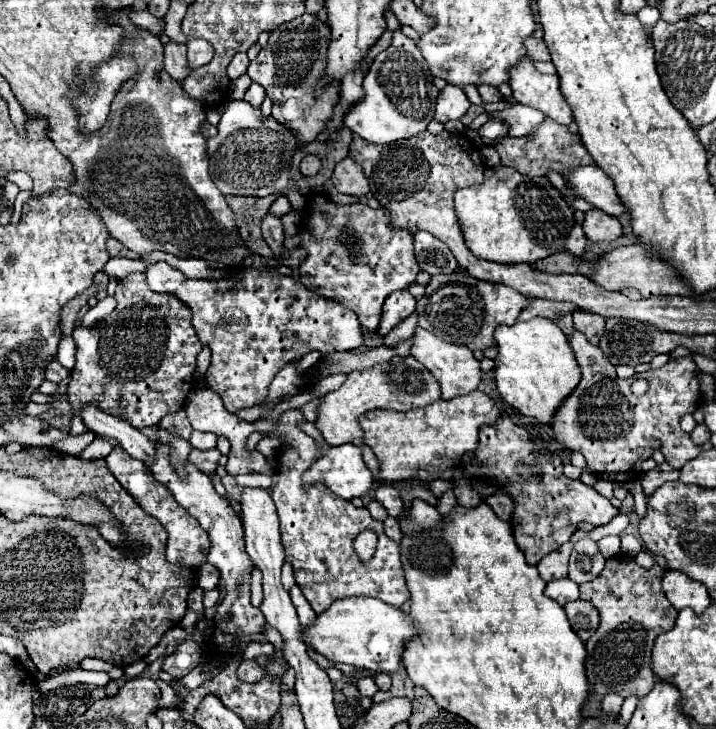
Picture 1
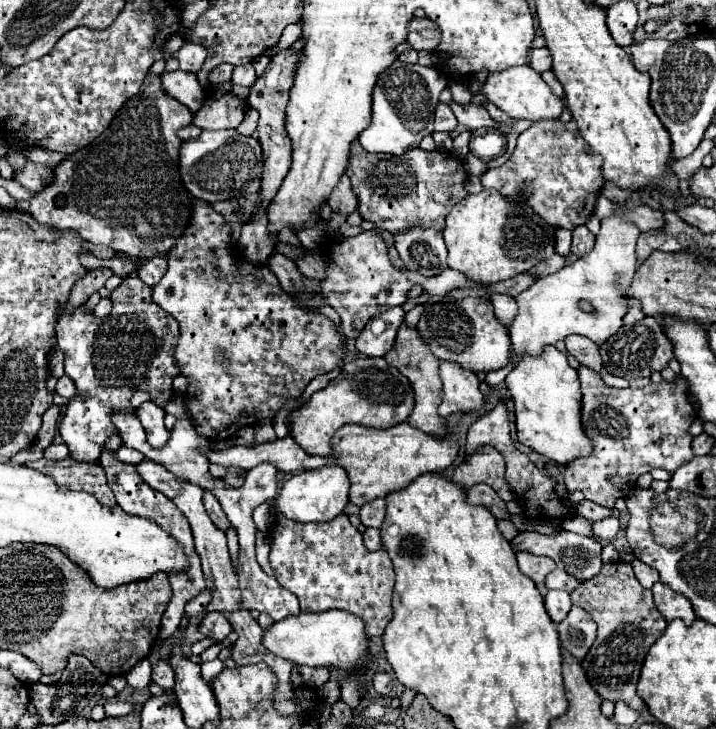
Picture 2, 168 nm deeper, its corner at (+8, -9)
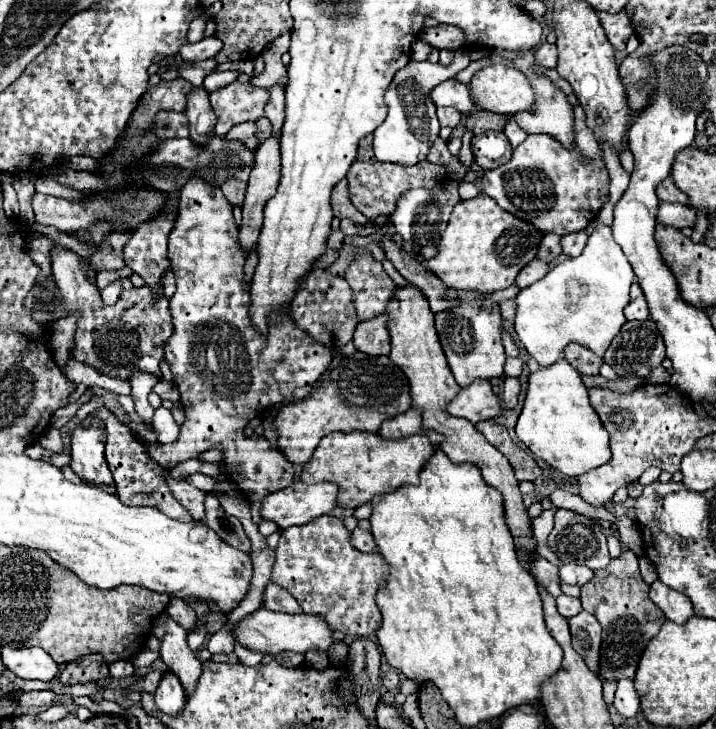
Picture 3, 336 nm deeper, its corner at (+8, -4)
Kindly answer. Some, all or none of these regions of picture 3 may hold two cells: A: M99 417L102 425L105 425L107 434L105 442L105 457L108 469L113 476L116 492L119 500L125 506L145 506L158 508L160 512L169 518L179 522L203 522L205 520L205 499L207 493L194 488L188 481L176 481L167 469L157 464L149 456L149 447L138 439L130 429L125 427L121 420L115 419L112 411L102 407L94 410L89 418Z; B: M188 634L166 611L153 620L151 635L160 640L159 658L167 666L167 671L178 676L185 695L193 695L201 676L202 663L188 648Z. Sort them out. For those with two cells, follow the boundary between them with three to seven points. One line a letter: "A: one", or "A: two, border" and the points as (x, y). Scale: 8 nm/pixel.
A: two, border (167, 470), (165, 472), (166, 485), (170, 493), (193, 518)
B: one

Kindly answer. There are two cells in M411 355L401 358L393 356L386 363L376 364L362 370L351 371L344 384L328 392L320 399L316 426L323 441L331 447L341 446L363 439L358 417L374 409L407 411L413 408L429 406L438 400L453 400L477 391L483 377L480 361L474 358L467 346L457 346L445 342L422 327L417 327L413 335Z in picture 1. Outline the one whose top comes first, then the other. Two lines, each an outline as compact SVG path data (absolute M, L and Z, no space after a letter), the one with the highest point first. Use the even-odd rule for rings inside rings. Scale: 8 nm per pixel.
M417 327L410 352L411 356L414 356L433 374L440 387L441 400L453 400L454 397L465 396L477 391L483 372L480 369L480 361L474 358L472 350L469 350L467 346L457 346L451 342L445 342L424 328Z
M393 356L386 363L376 364L362 370L351 371L342 386L334 392L328 392L320 399L316 426L323 441L331 447L341 446L363 439L358 417L374 409L407 411L413 408L429 406L440 400L441 392L438 382L427 368L418 362L414 356Z

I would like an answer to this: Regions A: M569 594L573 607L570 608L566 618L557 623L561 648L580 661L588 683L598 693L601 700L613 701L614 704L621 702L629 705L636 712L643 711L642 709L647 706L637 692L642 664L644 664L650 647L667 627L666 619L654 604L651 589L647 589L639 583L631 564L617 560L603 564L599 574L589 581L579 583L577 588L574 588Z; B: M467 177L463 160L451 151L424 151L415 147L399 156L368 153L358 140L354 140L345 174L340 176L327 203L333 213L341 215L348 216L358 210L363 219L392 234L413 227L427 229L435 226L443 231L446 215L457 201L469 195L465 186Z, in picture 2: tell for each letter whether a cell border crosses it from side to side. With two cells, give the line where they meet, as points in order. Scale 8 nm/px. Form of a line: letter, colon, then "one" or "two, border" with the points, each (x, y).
A: two, border (573, 605), (580, 606), (596, 624), (595, 639), (581, 661)
B: two, border (344, 174), (349, 179), (351, 188), (358, 200), (357, 209)

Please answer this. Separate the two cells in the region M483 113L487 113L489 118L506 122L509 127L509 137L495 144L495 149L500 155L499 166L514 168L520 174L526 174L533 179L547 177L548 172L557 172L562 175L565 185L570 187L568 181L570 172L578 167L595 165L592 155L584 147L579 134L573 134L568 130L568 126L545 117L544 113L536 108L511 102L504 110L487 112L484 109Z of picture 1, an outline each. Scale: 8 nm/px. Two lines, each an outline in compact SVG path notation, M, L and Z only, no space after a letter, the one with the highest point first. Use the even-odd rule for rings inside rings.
M511 102L511 104L504 108L504 110L487 112L485 109L483 113L487 113L489 118L499 119L506 122L509 127L509 137L522 138L529 132L533 132L542 124L545 116L536 108Z
M545 117L542 124L526 136L522 138L506 137L495 144L495 149L500 155L501 163L499 166L514 168L520 174L526 174L533 179L535 177L547 177L548 172L557 172L562 175L565 185L570 187L568 181L570 172L578 167L595 165L595 162L592 155L584 147L579 134L573 134L568 128L566 125L558 124L558 122Z

